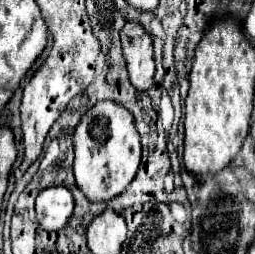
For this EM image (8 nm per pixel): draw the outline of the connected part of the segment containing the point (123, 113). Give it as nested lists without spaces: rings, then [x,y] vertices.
[[[99,101],[89,109],[73,135],[75,145],[75,183],[89,203],[107,203],[123,193],[135,179],[141,163],[141,139],[133,115],[113,101]]]

